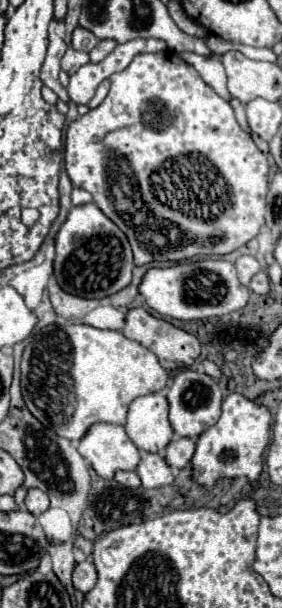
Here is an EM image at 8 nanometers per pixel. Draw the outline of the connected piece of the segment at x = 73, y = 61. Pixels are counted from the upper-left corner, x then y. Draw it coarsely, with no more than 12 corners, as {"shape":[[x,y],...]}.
{"shape":[[68,48],[62,70],[72,76],[90,62],[88,52]]}

